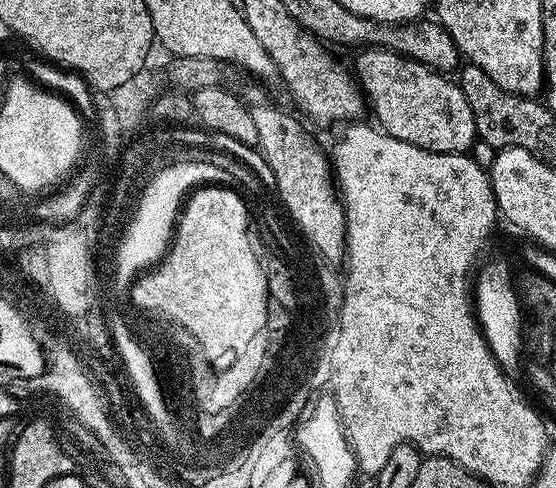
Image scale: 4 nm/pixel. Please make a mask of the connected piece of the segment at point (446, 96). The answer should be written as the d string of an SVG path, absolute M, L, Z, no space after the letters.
M372 45L356 59L354 78L363 94L367 106L376 114L375 122L388 134L406 141L410 145L418 145L427 151L450 153L451 151L467 152L477 142L474 113L470 113L470 101L462 93L459 82L452 83L447 74L433 71L424 63L411 59L408 55L400 55L396 51L381 49Z

